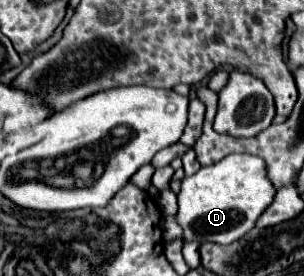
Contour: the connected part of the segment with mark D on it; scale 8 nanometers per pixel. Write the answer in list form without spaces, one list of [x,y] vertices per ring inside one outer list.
[[[229,154],[217,164],[185,176],[177,194],[177,224],[183,228],[185,242],[227,244],[253,228],[257,216],[271,204],[275,188],[265,176],[265,162],[251,154]]]

